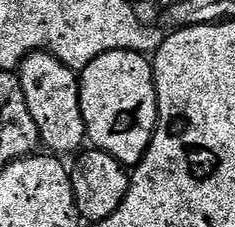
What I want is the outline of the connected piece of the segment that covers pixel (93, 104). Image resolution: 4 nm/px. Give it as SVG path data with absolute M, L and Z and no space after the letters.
M113 50L101 54L79 76L79 105L85 122L87 140L98 151L108 152L125 166L143 161L159 121L155 93L155 69L141 52Z

